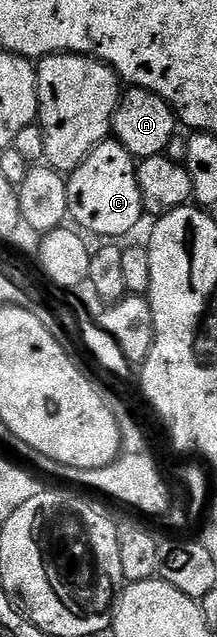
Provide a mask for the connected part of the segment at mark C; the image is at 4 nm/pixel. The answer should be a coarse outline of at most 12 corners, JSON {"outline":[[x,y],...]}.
{"outline":[[108,139],[67,177],[70,220],[119,239],[145,217],[137,159]]}

